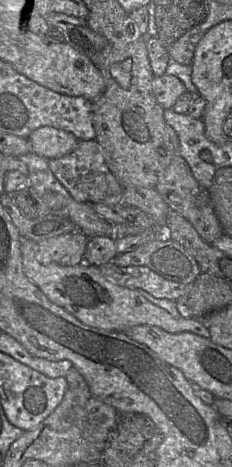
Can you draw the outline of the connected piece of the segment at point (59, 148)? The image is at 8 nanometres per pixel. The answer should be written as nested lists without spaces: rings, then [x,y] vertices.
[[[50,126],[34,130],[27,139],[31,143],[32,153],[46,159],[69,154],[79,141],[72,133]]]

